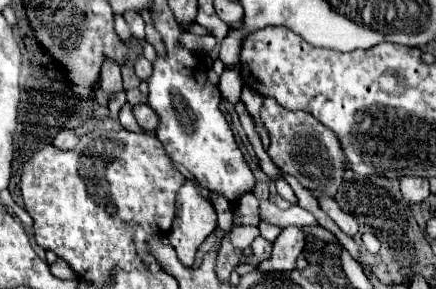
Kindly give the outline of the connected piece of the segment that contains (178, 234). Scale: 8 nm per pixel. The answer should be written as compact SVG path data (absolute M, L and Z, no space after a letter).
M192 179L184 181L176 195L174 225L168 231L178 259L188 267L194 263L194 255L202 241L216 229L216 209L200 191L202 187Z

